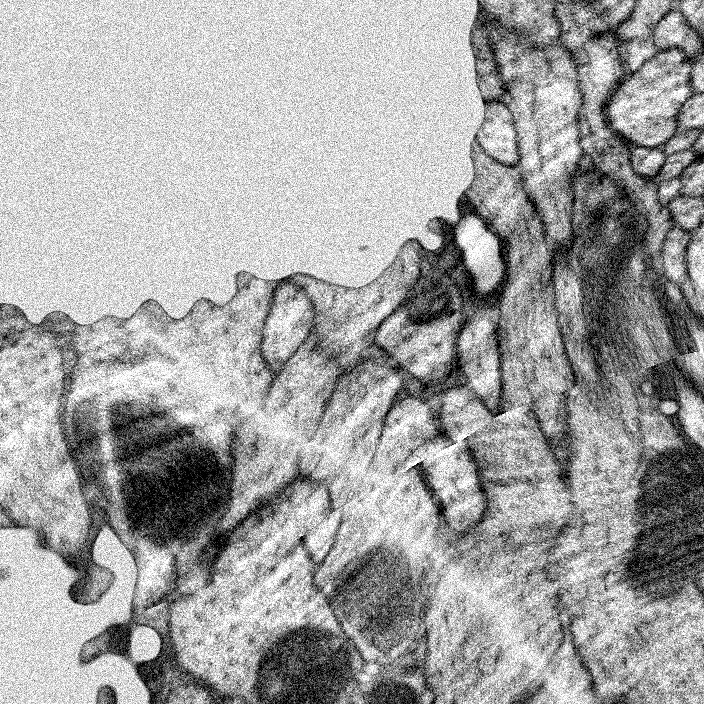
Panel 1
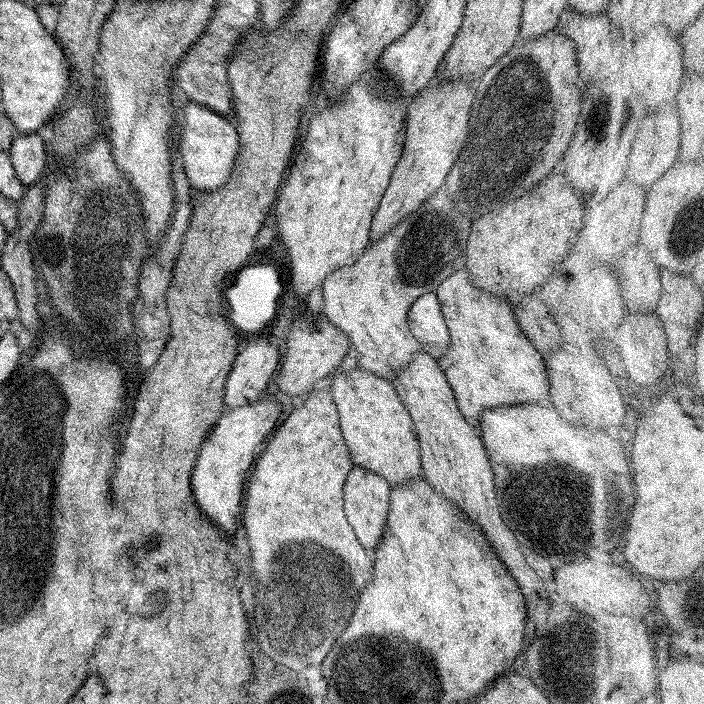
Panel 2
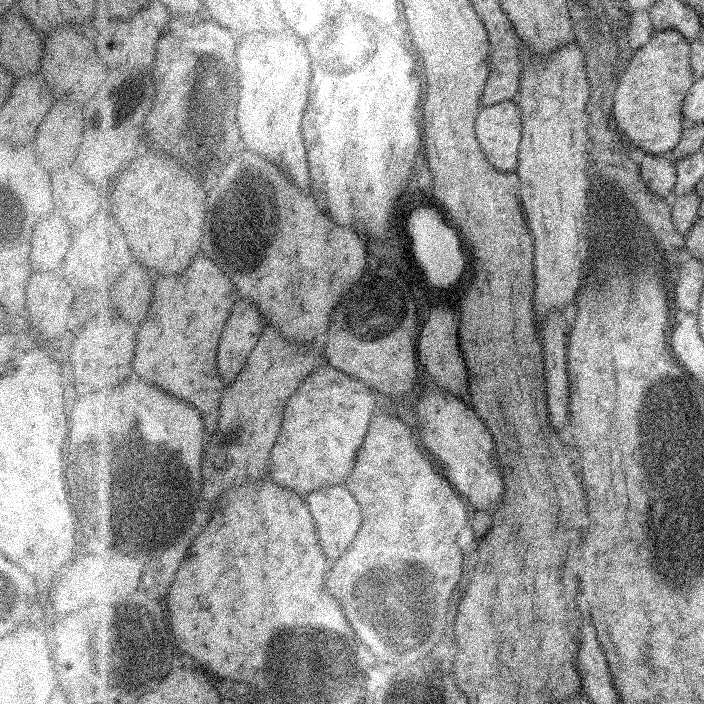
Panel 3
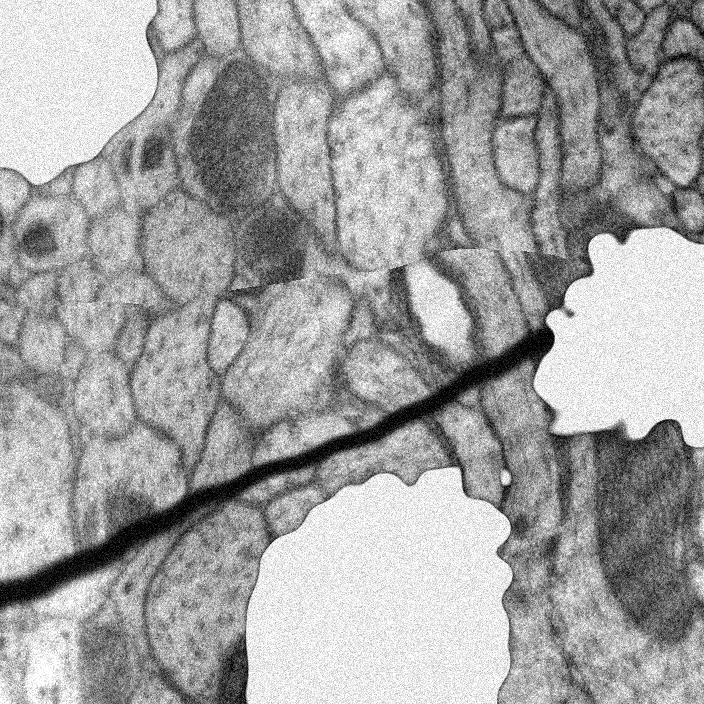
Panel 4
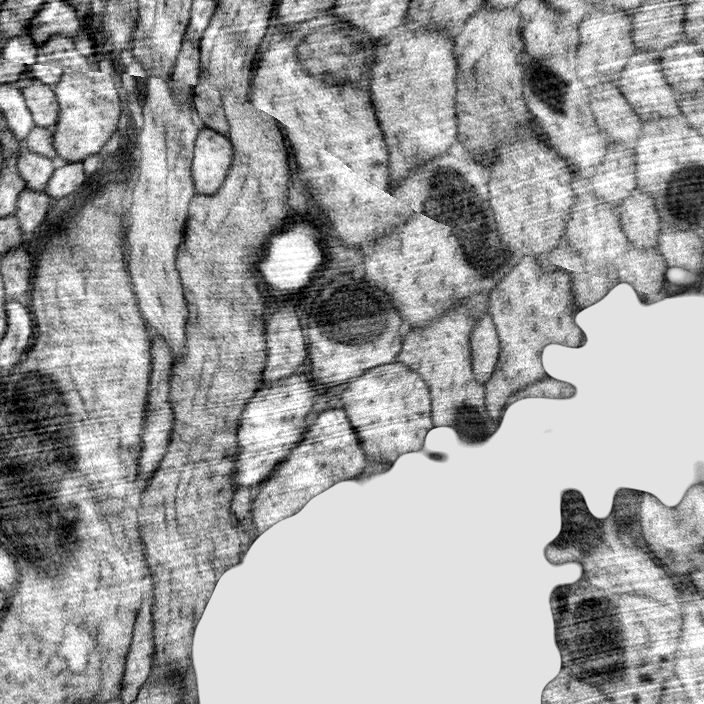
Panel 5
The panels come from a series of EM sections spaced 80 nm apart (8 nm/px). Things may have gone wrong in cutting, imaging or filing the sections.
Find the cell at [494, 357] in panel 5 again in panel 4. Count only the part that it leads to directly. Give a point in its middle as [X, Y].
[228, 335]

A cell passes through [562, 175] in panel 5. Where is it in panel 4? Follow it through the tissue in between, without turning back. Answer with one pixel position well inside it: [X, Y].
[191, 253]

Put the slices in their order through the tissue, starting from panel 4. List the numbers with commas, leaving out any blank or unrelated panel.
4, 2, 1, 3, 5

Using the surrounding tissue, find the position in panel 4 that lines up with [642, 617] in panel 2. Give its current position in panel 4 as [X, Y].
[35, 610]

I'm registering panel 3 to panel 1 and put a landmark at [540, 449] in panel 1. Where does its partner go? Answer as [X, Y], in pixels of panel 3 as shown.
[551, 413]

